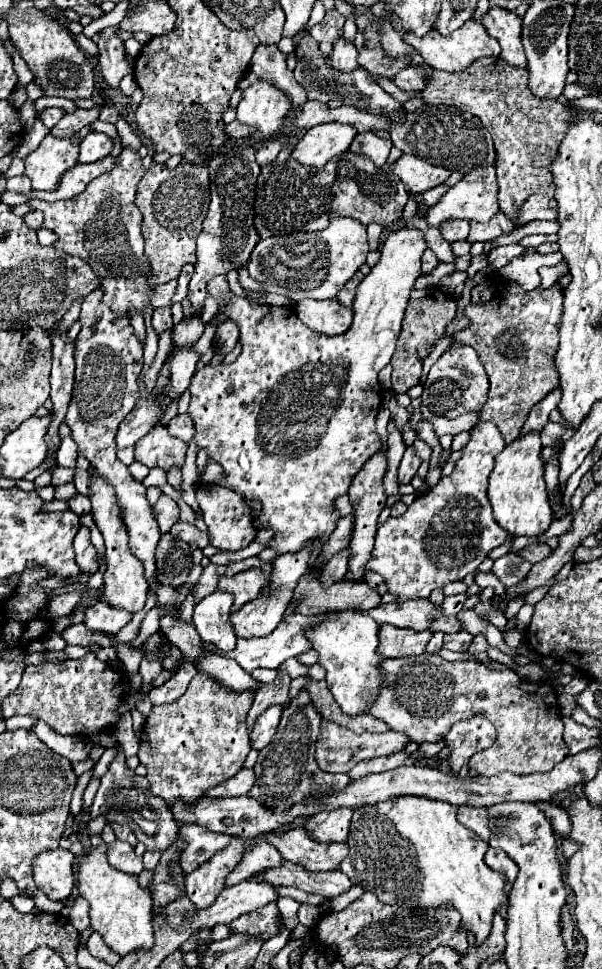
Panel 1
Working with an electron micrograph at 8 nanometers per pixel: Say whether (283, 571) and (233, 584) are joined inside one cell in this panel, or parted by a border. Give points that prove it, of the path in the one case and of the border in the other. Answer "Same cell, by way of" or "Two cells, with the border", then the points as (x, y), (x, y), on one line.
Two cells, with the border (231, 612), (238, 611), (246, 603), (255, 601), (261, 596), (261, 592), (266, 592), (267, 586), (271, 585), (271, 576), (273, 576), (272, 563)

